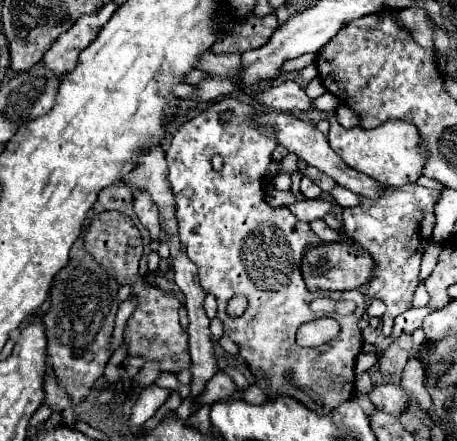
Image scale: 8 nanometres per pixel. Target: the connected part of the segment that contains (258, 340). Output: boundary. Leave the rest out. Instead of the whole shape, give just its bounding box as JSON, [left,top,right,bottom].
[166,97,366,415]

